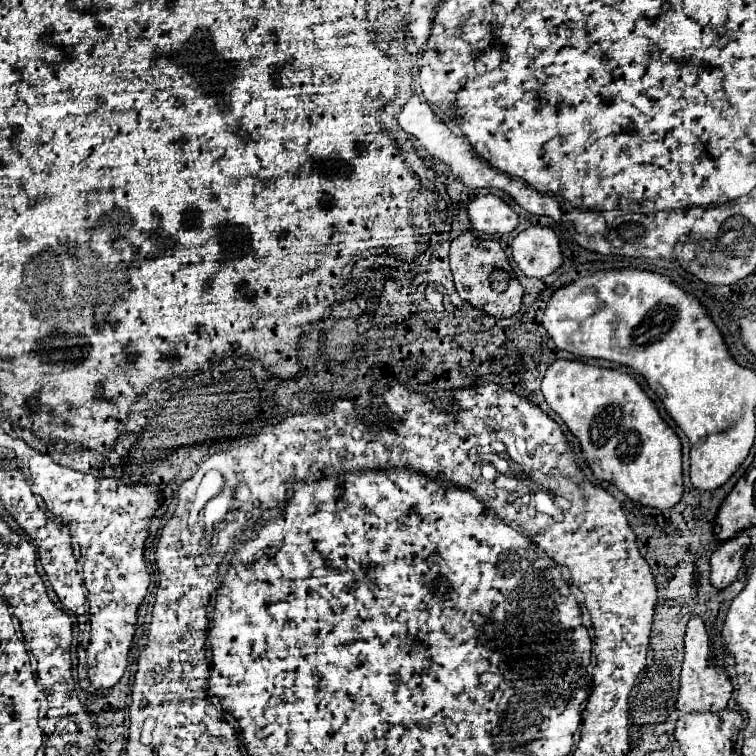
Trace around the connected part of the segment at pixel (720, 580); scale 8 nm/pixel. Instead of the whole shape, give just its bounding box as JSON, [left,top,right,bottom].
[710,531,750,591]

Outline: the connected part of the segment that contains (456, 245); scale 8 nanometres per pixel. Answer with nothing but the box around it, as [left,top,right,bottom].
[450,233,524,319]

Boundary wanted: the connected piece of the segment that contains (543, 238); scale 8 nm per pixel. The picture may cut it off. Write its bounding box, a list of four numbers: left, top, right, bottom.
[512,227,564,279]

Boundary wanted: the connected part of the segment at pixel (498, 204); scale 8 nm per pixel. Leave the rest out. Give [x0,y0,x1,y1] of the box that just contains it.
[468,195,518,235]

